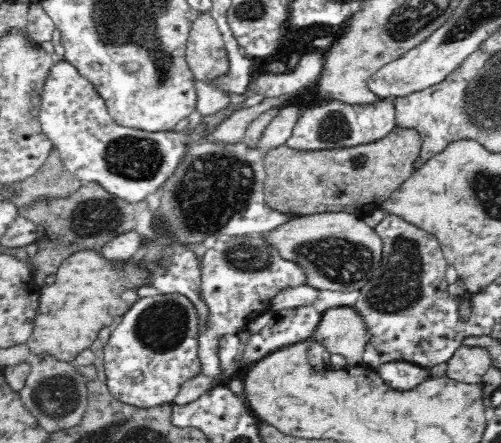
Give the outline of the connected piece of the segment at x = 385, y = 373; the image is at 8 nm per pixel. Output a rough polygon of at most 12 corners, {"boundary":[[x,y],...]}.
{"boundary":[[404,361],[378,365],[375,371],[396,389],[413,389],[428,368]]}

